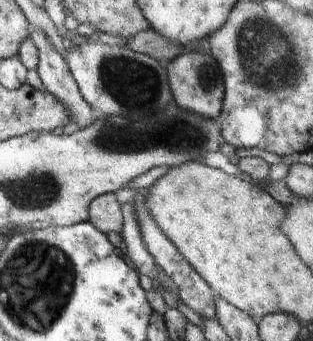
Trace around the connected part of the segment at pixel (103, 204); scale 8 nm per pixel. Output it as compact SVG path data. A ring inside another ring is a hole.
M114 193L100 195L90 202L89 223L104 234L120 233L123 215Z

